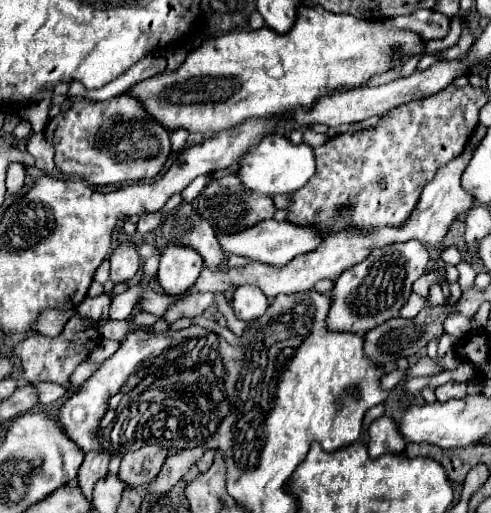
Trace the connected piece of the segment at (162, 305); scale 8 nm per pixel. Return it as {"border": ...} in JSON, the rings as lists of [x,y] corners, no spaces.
{"border":[[[146,288],[138,300],[138,306],[140,310],[144,312],[150,312],[154,314],[156,318],[162,318],[164,312],[168,310],[168,306],[172,306],[176,300],[180,300],[182,296],[168,296],[164,292],[158,292],[158,290],[152,290],[152,288]]]}

